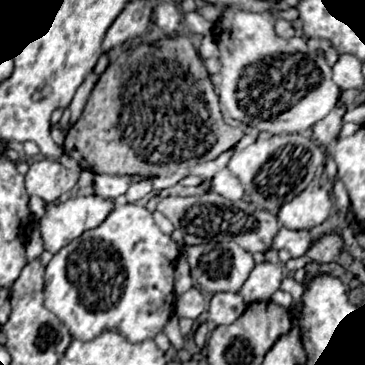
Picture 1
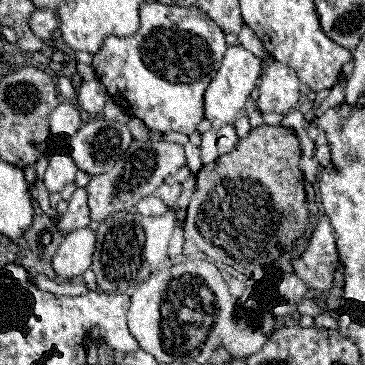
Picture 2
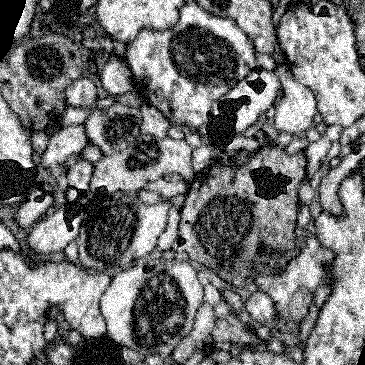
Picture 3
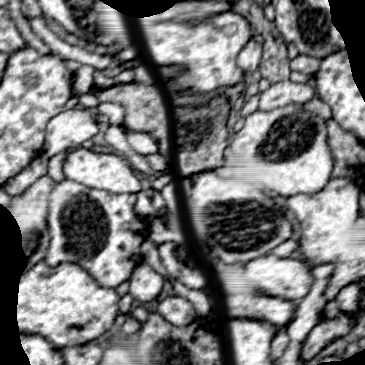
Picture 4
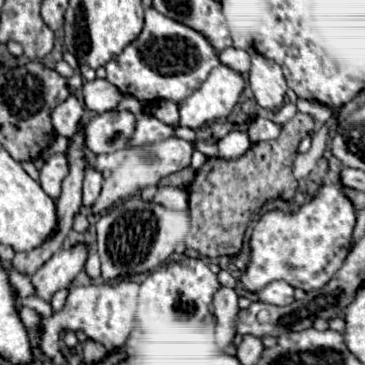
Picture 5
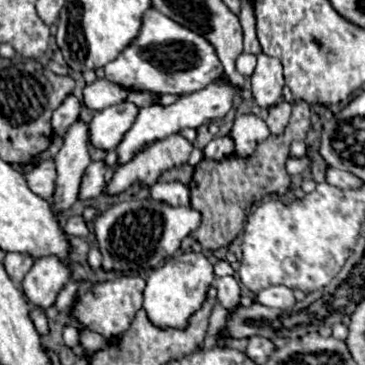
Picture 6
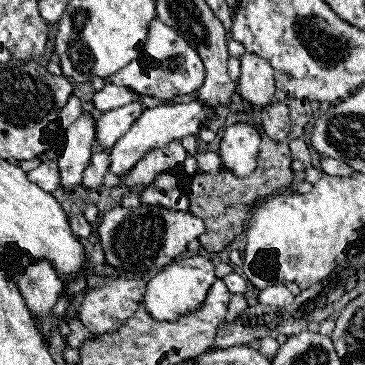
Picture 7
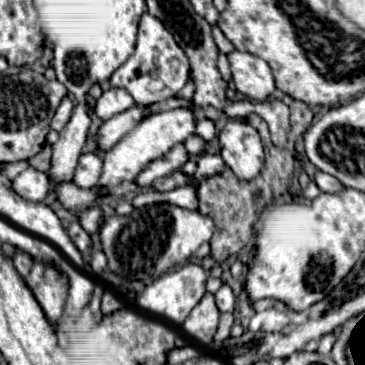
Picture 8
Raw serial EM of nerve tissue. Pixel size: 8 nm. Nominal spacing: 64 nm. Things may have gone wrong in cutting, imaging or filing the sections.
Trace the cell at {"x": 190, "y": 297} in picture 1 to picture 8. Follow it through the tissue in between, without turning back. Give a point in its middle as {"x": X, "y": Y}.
{"x": 113, "y": 101}

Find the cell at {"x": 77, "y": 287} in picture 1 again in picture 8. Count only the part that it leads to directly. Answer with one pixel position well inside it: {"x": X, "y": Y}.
{"x": 157, "y": 69}

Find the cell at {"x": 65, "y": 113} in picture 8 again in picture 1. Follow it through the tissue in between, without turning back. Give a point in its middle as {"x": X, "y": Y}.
{"x": 224, "y": 307}

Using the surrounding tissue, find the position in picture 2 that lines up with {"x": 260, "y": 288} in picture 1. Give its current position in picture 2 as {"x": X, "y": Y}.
{"x": 54, "y": 162}

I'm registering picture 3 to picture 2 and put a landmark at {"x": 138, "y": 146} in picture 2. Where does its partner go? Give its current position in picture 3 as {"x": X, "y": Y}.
{"x": 147, "y": 137}

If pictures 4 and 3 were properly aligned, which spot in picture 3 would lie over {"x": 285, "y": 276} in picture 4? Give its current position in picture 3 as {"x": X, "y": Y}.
{"x": 47, "y": 239}

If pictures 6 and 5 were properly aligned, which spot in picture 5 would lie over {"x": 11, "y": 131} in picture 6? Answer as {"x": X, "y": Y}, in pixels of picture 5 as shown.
{"x": 13, "y": 125}

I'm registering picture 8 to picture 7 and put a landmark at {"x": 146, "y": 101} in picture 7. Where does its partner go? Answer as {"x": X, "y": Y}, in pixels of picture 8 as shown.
{"x": 139, "y": 109}

